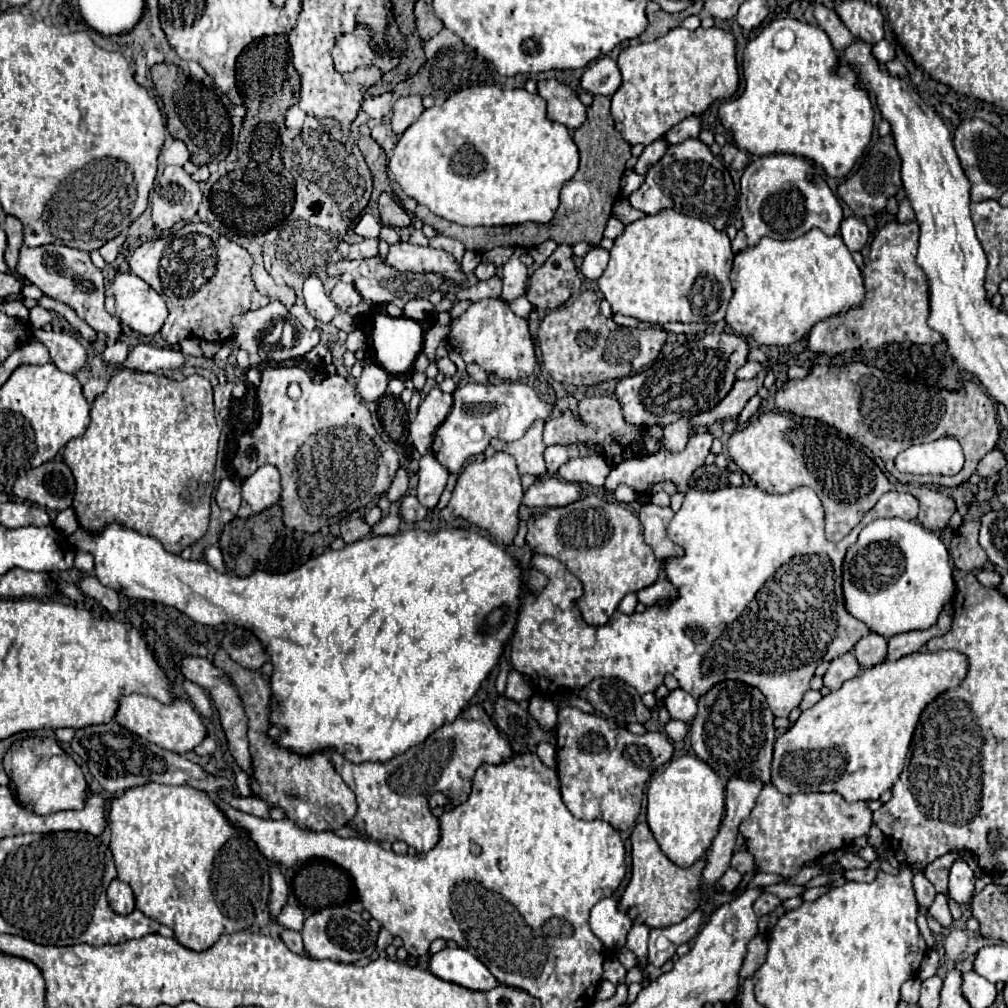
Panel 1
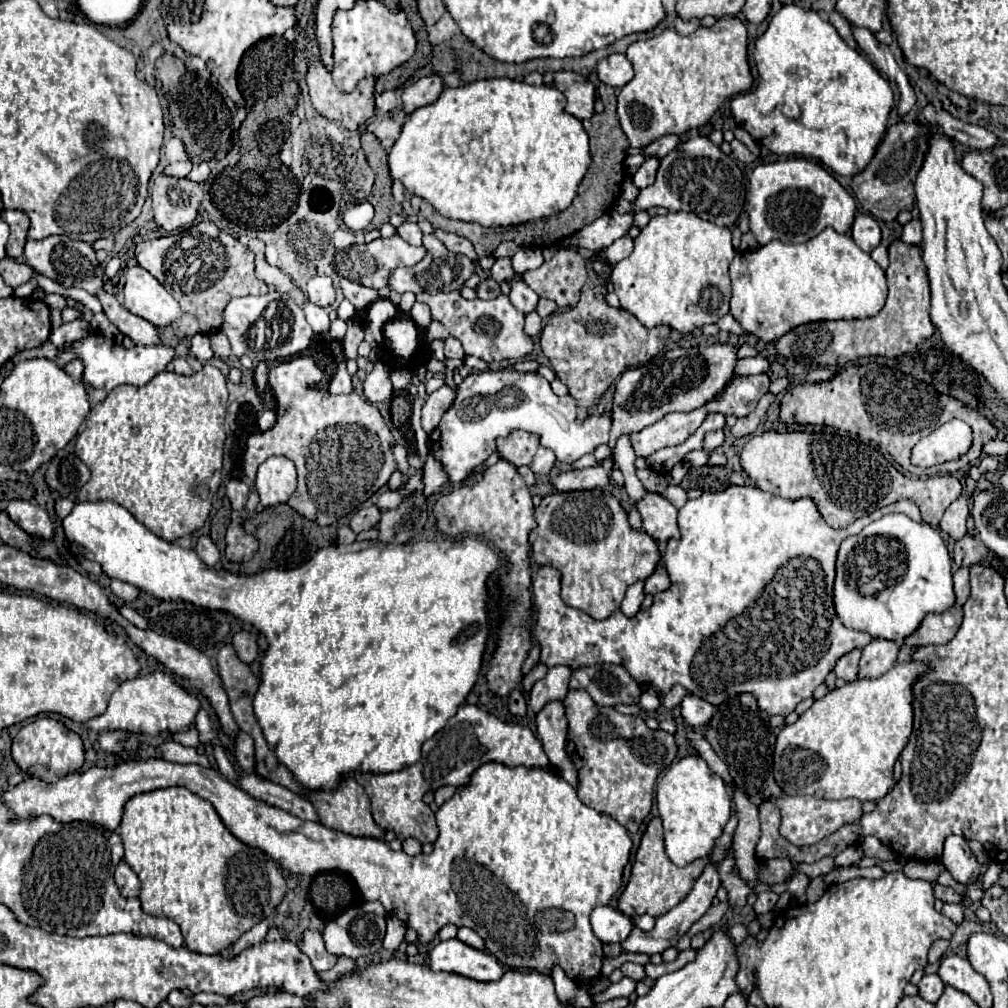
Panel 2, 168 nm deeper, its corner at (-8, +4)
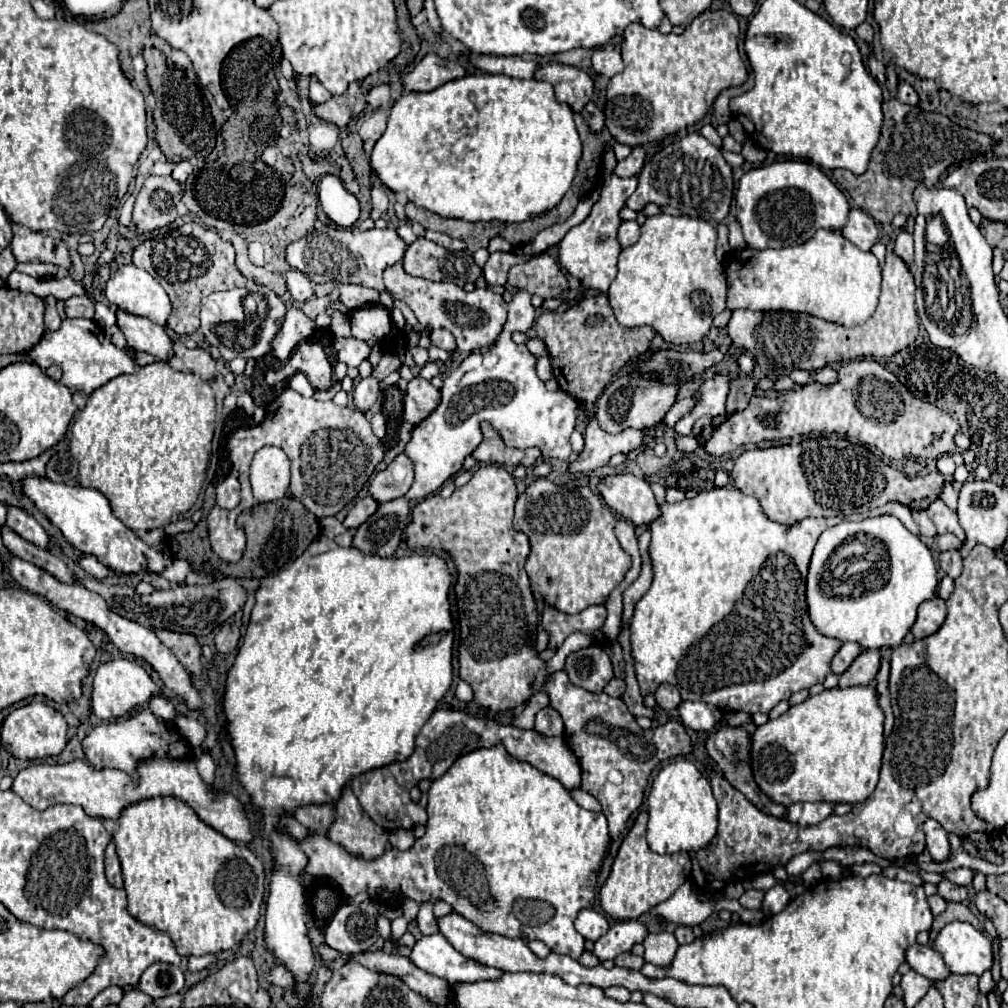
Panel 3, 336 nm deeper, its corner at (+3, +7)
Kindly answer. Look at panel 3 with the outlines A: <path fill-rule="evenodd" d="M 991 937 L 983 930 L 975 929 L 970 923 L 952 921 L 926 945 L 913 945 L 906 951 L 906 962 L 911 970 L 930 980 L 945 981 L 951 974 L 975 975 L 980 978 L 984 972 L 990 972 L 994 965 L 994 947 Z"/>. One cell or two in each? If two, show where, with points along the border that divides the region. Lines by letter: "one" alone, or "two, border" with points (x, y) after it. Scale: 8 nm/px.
A: two, border (931, 942), (942, 958), (951, 973)

